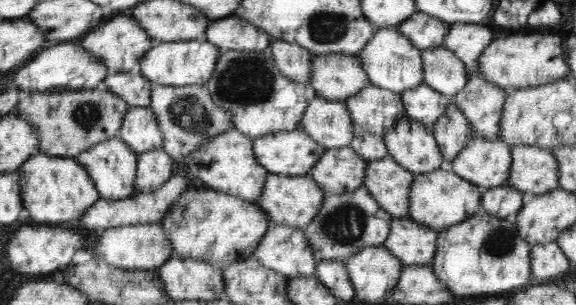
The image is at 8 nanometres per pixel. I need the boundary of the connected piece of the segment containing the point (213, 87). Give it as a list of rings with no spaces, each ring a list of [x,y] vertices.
[[[233,50],[221,53],[206,86],[213,102],[230,112],[233,127],[251,140],[299,128],[312,96],[307,86],[281,74],[267,51]]]

